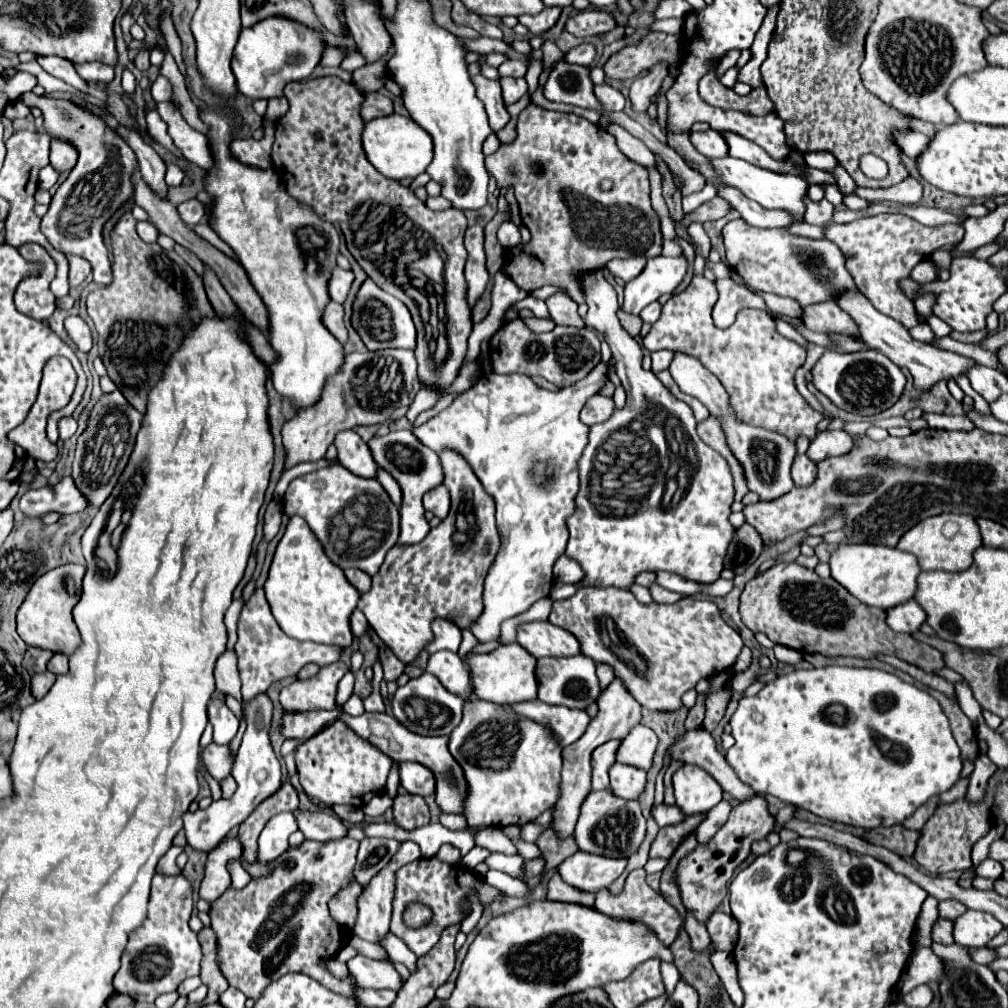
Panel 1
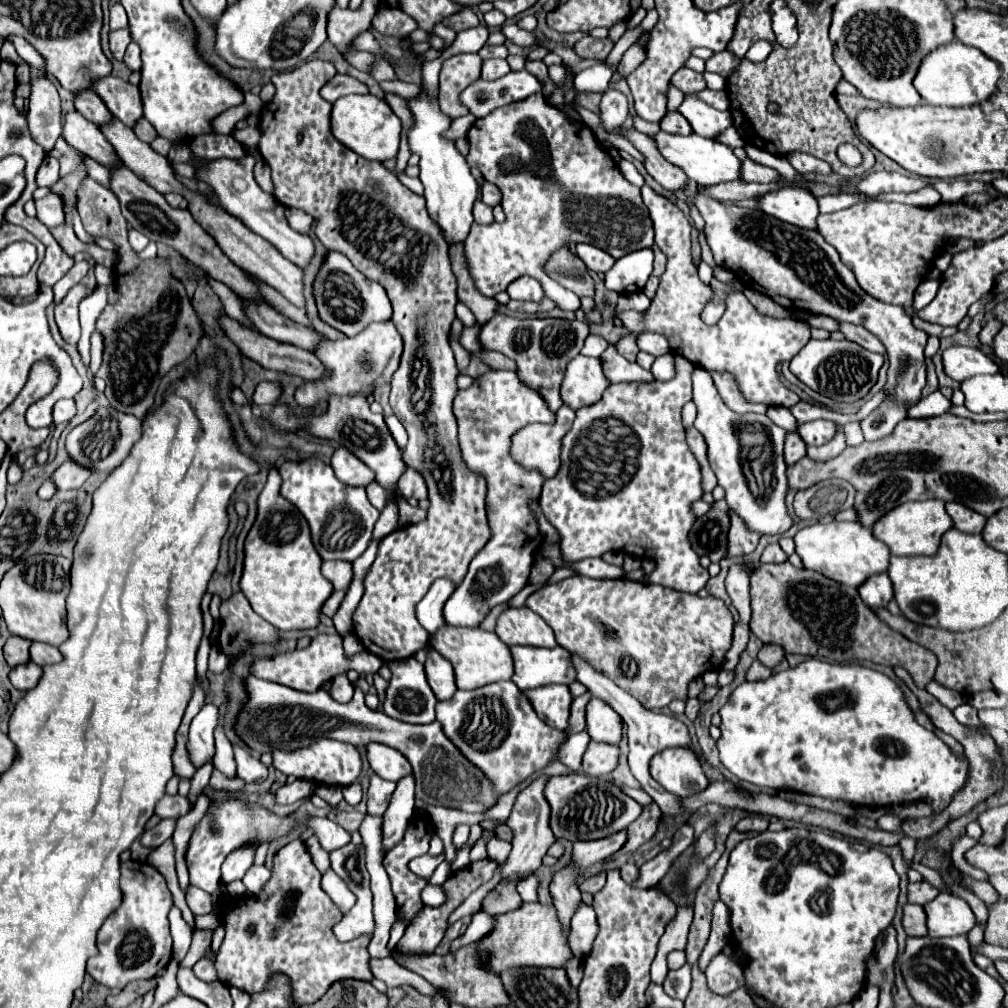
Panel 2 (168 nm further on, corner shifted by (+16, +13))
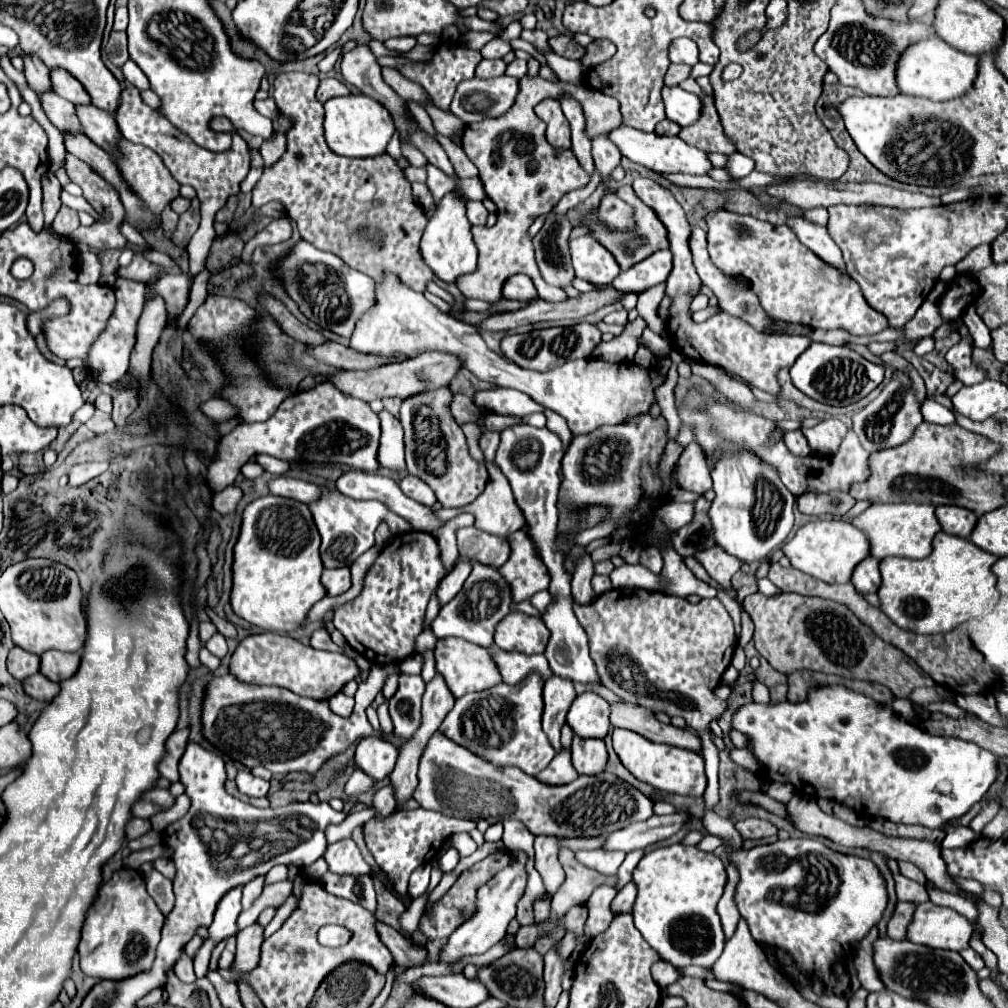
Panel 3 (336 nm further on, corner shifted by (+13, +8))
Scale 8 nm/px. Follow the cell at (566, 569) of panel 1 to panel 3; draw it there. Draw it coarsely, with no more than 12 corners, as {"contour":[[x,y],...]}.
{"contour":[[641,565],[611,571],[615,589],[661,589],[659,577]]}

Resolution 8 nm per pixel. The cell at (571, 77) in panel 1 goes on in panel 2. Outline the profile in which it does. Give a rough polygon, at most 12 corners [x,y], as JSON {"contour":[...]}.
{"contour":[[526,70],[474,80],[460,102],[476,118],[540,92]]}

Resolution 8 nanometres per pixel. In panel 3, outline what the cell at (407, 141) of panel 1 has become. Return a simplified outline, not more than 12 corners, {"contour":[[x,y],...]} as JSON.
{"contour":[[379,101],[325,103],[325,139],[343,157],[387,151],[395,123]]}

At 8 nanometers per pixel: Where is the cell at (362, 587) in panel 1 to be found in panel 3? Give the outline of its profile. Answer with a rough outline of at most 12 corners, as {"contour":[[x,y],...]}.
{"contour":[[349,567],[323,569],[327,595],[341,595],[351,587]]}

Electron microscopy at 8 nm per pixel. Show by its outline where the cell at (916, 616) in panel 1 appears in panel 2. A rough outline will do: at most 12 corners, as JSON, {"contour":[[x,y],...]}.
{"contour":[[876,574],[860,584],[862,600],[870,608],[884,608],[892,600],[888,574]]}

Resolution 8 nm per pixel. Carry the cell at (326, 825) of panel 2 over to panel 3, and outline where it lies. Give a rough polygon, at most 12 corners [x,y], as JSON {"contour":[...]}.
{"contour":[[353,839],[327,845],[333,873],[367,875],[369,865]]}

